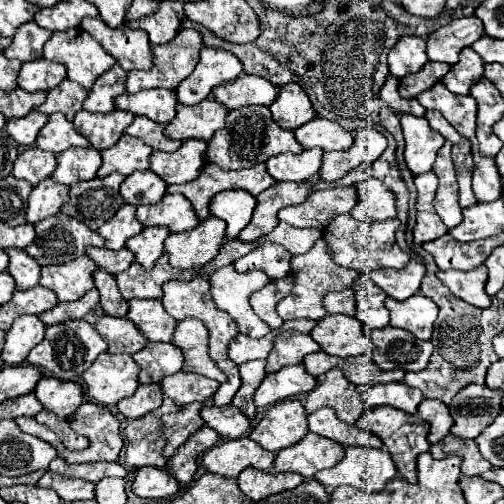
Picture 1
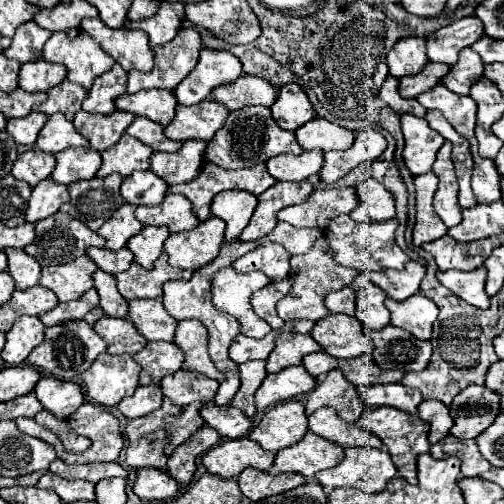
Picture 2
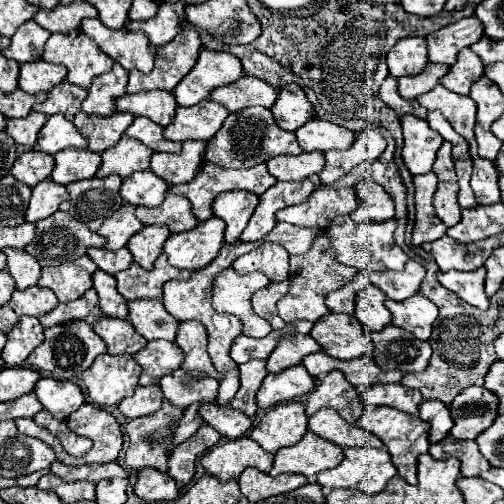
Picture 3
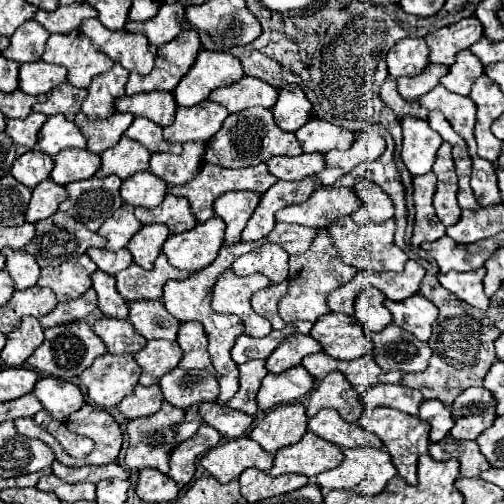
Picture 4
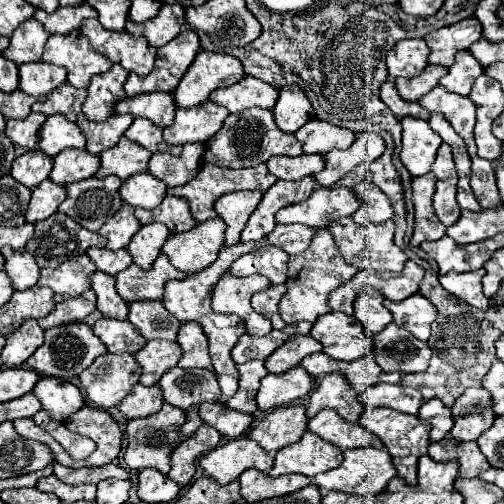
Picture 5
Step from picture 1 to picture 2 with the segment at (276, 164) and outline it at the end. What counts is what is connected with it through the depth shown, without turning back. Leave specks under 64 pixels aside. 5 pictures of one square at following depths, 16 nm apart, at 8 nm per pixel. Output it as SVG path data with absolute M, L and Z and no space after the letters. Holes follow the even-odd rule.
M320 150L312 152L302 152L298 156L294 154L280 154L276 158L270 158L266 162L268 172L276 180L292 180L292 182L302 182L308 178L314 178L320 168L322 168L322 154Z

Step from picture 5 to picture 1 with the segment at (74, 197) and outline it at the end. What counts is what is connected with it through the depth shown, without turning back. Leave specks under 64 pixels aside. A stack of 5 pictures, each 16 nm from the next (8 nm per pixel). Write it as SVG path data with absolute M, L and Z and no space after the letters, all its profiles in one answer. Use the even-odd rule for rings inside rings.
M118 172L106 178L94 178L76 182L70 186L70 200L62 206L62 212L84 222L92 230L98 230L116 210L124 204L120 196L120 184L124 176Z

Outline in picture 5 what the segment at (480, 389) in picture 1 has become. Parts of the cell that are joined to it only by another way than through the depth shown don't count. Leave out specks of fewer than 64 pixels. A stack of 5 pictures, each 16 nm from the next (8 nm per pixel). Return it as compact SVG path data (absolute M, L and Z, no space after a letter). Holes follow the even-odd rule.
M468 388L456 398L452 410L454 428L450 430L454 440L476 440L484 430L488 430L496 418L492 410L490 392L484 388Z

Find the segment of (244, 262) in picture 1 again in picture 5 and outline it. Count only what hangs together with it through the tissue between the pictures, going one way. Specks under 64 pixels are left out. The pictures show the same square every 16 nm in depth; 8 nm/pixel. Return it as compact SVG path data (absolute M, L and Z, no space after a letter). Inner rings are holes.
M266 244L254 252L240 256L230 272L234 276L252 276L264 274L272 284L280 284L288 278L288 254L272 244Z

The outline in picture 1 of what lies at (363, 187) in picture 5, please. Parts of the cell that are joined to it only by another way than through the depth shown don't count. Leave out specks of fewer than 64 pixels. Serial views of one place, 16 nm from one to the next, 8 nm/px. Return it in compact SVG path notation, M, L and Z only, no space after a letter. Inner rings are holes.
M370 176L358 184L360 198L350 214L358 220L386 220L396 216L396 194L378 178Z

